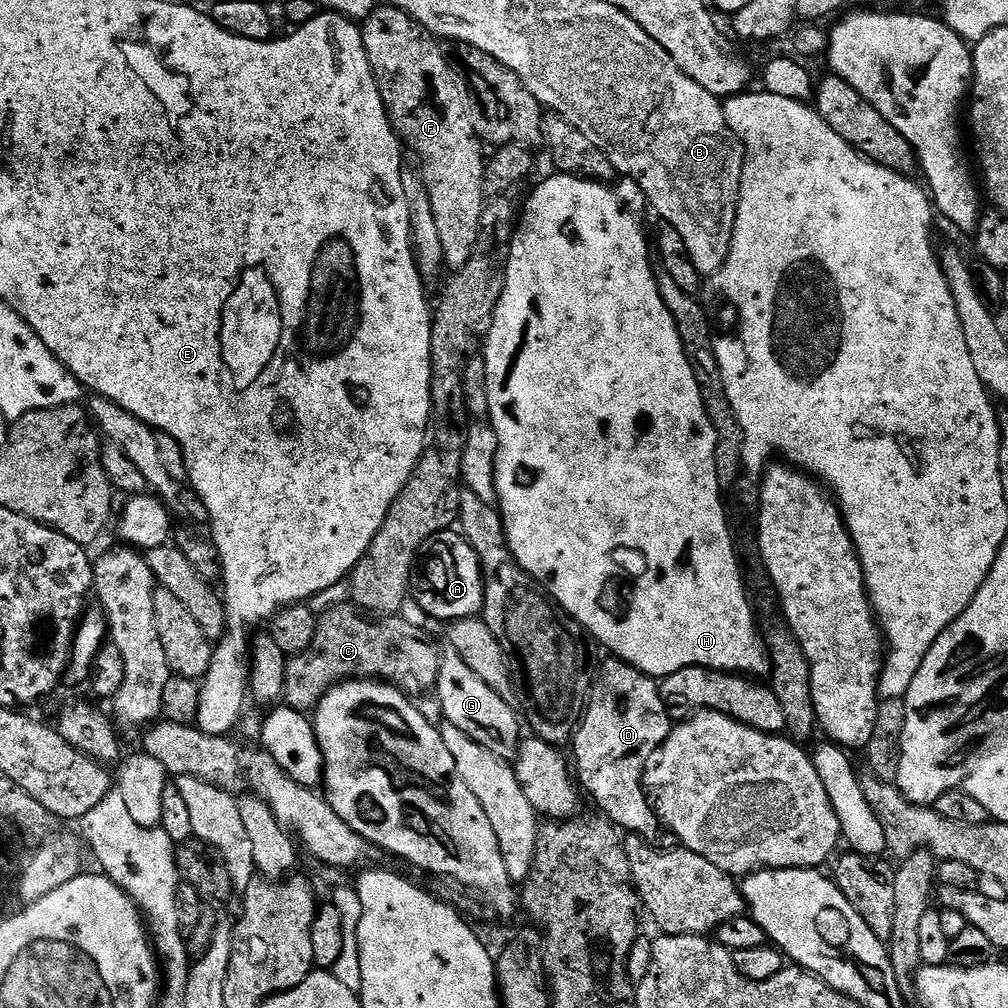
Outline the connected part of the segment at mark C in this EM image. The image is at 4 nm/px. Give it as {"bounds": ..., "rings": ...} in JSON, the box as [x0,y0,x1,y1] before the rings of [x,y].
{"bounds":[283,602,432,713],"rings":[[[348,602],[330,608],[316,621],[312,645],[287,661],[283,703],[297,712],[311,713],[311,708],[313,711],[337,685],[349,680],[377,679],[408,690],[412,684],[412,667],[416,664],[416,656],[430,651],[432,640],[424,636],[402,643],[404,636],[400,618],[392,616],[378,622],[376,620],[379,619],[365,615]]]}

